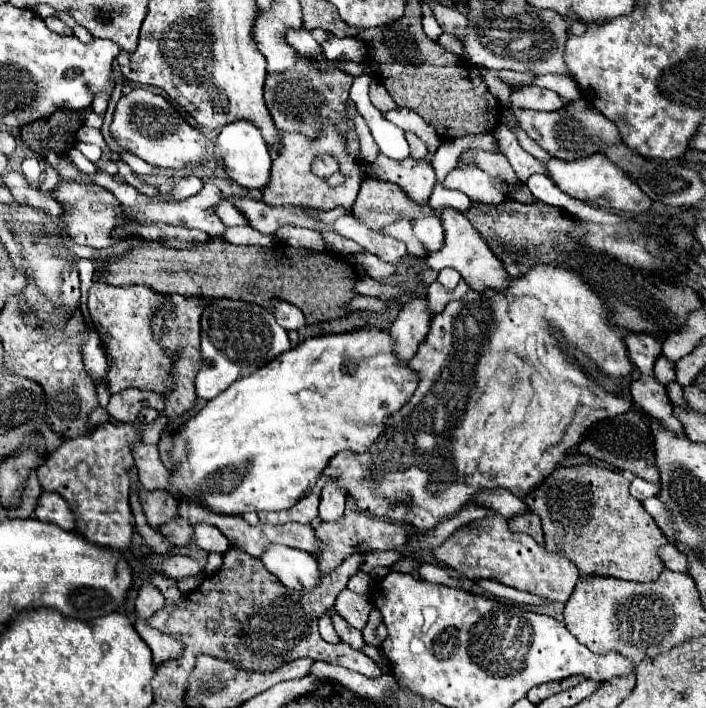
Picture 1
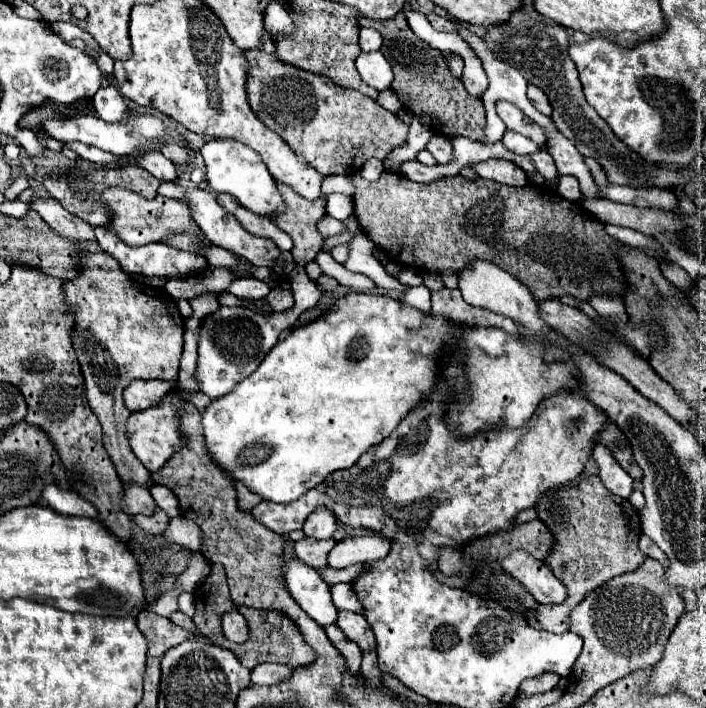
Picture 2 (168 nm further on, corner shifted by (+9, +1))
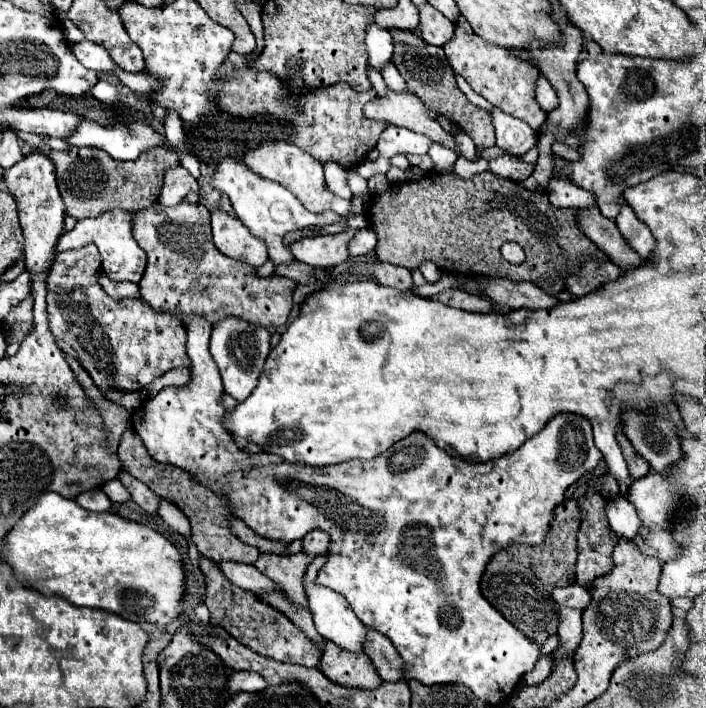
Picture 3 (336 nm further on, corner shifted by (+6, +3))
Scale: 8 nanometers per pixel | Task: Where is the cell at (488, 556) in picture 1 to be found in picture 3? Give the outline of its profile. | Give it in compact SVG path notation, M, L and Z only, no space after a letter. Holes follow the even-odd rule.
M570 584L564 588L552 588L552 598L560 606L572 606L572 608L580 608L580 610L584 610L586 604L590 602L588 590L584 590L578 584Z

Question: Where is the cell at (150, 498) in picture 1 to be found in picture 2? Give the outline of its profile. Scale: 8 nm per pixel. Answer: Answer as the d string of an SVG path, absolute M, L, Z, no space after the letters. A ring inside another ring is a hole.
M37 198L37 200L33 200L31 208L39 212L39 216L51 226L51 230L55 230L59 236L63 236L63 238L67 238L67 240L73 240L73 242L77 242L77 244L81 246L79 264L77 264L77 276L75 276L73 280L65 280L65 282L63 282L63 292L65 292L65 302L67 302L65 312L67 312L69 316L73 316L71 342L73 342L73 348L75 348L75 352L77 352L77 358L79 358L79 364L81 364L81 372L83 372L83 378L85 378L85 394L87 394L89 406L93 408L93 412L95 412L97 418L101 420L101 426L103 426L103 430L105 430L105 436L103 436L103 438L105 438L105 448L107 448L107 452L109 452L109 456L111 456L111 460L113 460L113 464L115 464L115 468L117 468L119 478L121 478L123 482L139 484L139 486L143 486L143 488L149 488L149 472L147 472L147 468L137 460L137 456L133 456L133 450L129 448L129 442L127 442L127 436L125 436L125 420L127 420L127 416L129 416L129 410L127 410L125 404L123 404L123 390L125 390L133 380L175 380L175 378L177 378L177 374L179 374L179 358L181 358L181 352L183 352L183 316L179 314L179 308L177 308L175 300L169 298L165 290L153 288L153 286L141 284L141 282L137 284L135 280L131 280L129 276L125 276L125 274L121 272L117 260L111 258L109 254L105 254L105 252L101 250L101 246L97 244L95 232L93 232L91 224L85 224L85 222L79 220L77 216L65 212L65 208L63 208L57 200L53 200L53 198Z

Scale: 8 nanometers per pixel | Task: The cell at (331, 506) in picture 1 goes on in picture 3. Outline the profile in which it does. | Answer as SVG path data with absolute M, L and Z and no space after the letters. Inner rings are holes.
M312 530L304 536L302 540L304 544L304 552L312 552L312 554L324 554L330 546L330 536L324 530Z

